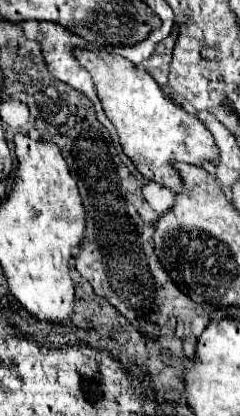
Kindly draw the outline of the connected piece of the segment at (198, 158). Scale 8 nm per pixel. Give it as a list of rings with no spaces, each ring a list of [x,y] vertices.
[[[73,49],[73,55],[93,77],[101,107],[107,119],[117,129],[119,145],[143,177],[177,193],[181,191],[181,179],[179,173],[169,165],[169,161],[203,165],[217,157],[217,147],[207,127],[197,117],[189,115],[183,107],[175,105],[147,71],[137,69],[121,55],[113,55],[107,51]]]

